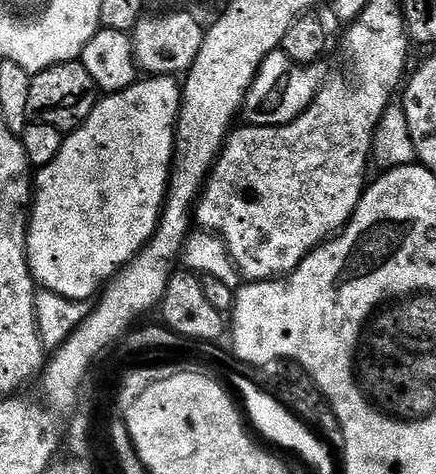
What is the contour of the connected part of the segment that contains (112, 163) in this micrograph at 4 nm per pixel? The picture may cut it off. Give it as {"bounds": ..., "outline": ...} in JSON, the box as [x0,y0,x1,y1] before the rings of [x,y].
{"bounds":[25,75,183,303],"outline":[[[159,75],[154,76],[145,76],[140,80],[133,83],[132,86],[128,86],[126,90],[121,90],[117,94],[105,94],[104,97],[100,99],[97,103],[97,107],[89,113],[87,120],[82,124],[82,126],[77,127],[76,130],[72,131],[66,137],[63,148],[59,152],[59,156],[55,156],[55,160],[51,160],[51,164],[40,167],[35,174],[35,193],[31,199],[31,213],[27,218],[27,233],[25,235],[25,254],[29,257],[29,270],[33,273],[33,281],[42,291],[49,291],[51,293],[57,293],[61,297],[70,298],[71,301],[77,301],[84,303],[87,298],[91,297],[98,293],[108,283],[110,278],[114,278],[117,273],[123,269],[131,259],[134,258],[137,253],[153,238],[153,233],[157,230],[157,221],[161,218],[161,207],[165,202],[165,193],[169,189],[169,172],[173,166],[173,136],[175,133],[175,127],[177,125],[177,117],[181,114],[181,91],[183,89],[182,83],[178,81],[176,77],[170,75]]]}

